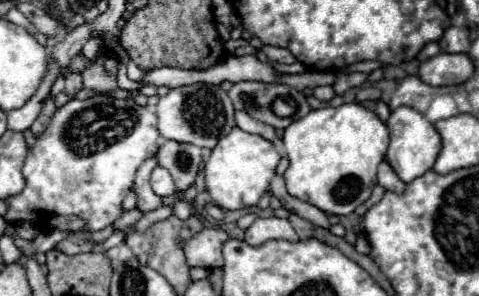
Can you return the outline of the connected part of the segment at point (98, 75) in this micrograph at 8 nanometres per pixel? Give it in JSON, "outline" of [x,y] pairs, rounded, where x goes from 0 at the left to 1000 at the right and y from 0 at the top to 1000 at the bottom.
{"outline":[[[209,189],[200,209],[192,209],[188,230],[180,230],[171,243],[175,264],[175,297],[188,297],[205,318],[225,311],[225,304],[242,304],[242,209],[230,189]]]}

